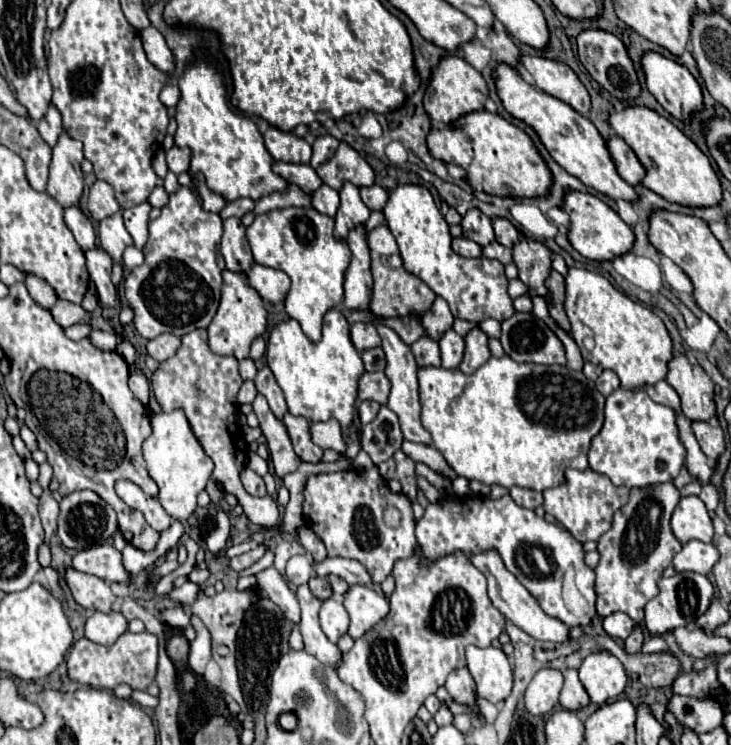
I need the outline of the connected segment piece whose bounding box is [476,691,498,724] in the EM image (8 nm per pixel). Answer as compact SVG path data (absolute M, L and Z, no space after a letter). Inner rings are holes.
M476 691L476 702L486 722L488 724L493 724L498 715L497 707L494 704L486 701L486 699L477 695L477 691Z

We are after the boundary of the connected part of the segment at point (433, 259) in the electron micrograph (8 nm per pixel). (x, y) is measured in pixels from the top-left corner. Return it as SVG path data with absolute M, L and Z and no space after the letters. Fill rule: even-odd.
M398 185L384 207L386 225L396 237L402 259L410 273L422 277L426 285L436 295L442 295L454 317L466 319L470 323L480 323L488 317L496 321L510 319L516 311L508 295L508 279L504 275L504 265L486 257L466 259L450 249L452 235L444 215L438 211L432 193L422 185Z

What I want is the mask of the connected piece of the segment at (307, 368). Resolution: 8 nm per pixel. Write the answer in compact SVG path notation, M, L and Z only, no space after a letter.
M330 309L324 315L322 339L312 343L296 323L296 319L280 321L272 327L268 335L266 361L272 369L278 385L284 391L288 411L294 415L302 415L310 421L328 421L338 419L344 431L344 439L348 443L348 459L352 461L360 451L360 435L352 431L352 417L356 407L356 389L358 377L364 373L364 365L360 353L352 345L350 339L350 323L340 309Z

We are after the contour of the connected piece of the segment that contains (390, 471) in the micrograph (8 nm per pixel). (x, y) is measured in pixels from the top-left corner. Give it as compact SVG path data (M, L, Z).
M398 449L388 461L380 463L378 469L386 481L390 481L390 479L400 481L402 493L410 501L416 501L418 487L416 487L416 479L414 479L414 461L410 457L406 457L402 449Z

